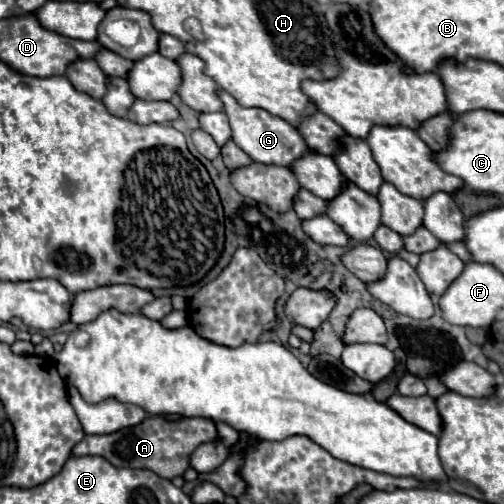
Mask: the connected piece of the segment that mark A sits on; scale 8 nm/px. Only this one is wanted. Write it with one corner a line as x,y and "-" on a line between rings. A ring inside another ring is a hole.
148,417
136,427
128,427
110,435
86,435
84,441
76,443
74,455
98,455
110,461
114,467
132,467
132,469
150,469
164,479
172,479
182,475
190,465
190,453
208,441
218,437
216,425
210,419
182,419
182,421
166,421
164,417

